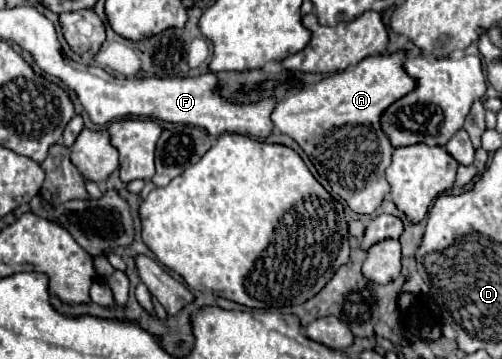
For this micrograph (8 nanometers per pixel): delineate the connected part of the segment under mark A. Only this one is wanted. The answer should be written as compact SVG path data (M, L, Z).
M403 51L393 53L393 55L367 57L355 69L349 67L341 73L325 77L317 85L309 85L301 91L291 93L287 99L283 99L275 107L271 115L275 127L287 133L289 137L293 137L299 143L299 147L307 153L307 157L311 159L317 173L329 181L331 193L343 199L351 207L351 211L361 213L361 215L371 215L381 205L385 195L389 193L385 169L391 165L393 147L391 143L387 143L387 137L379 131L379 115L395 99L401 99L415 87L415 81L403 71L403 59L405 59Z

